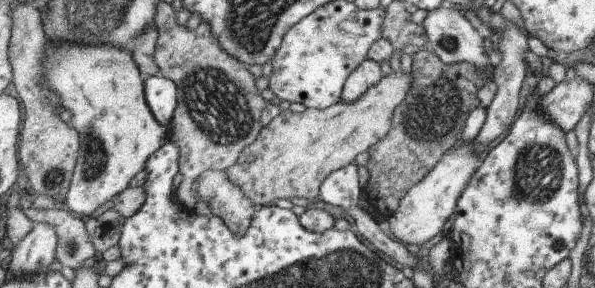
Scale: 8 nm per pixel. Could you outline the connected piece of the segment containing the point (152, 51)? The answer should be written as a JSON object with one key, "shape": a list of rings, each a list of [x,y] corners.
{"shape":[[[148,26],[146,31],[138,36],[133,44],[135,58],[148,80],[151,77],[163,75],[162,68],[157,62],[157,49],[160,38],[160,30],[156,26]]]}

